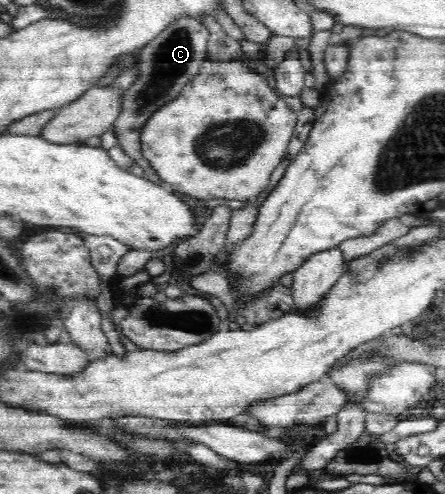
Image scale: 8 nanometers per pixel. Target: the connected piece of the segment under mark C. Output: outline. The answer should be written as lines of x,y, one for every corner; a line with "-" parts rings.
185,16
157,34
141,50
137,50
135,68
140,70
138,79
127,90
121,92
121,112
115,120
114,130
121,149
143,169
144,176
157,186
162,180
143,157
141,150
140,132
149,120
149,117
165,104
176,99
181,94
181,89
201,70
202,62
206,61
208,51
209,29
197,18

